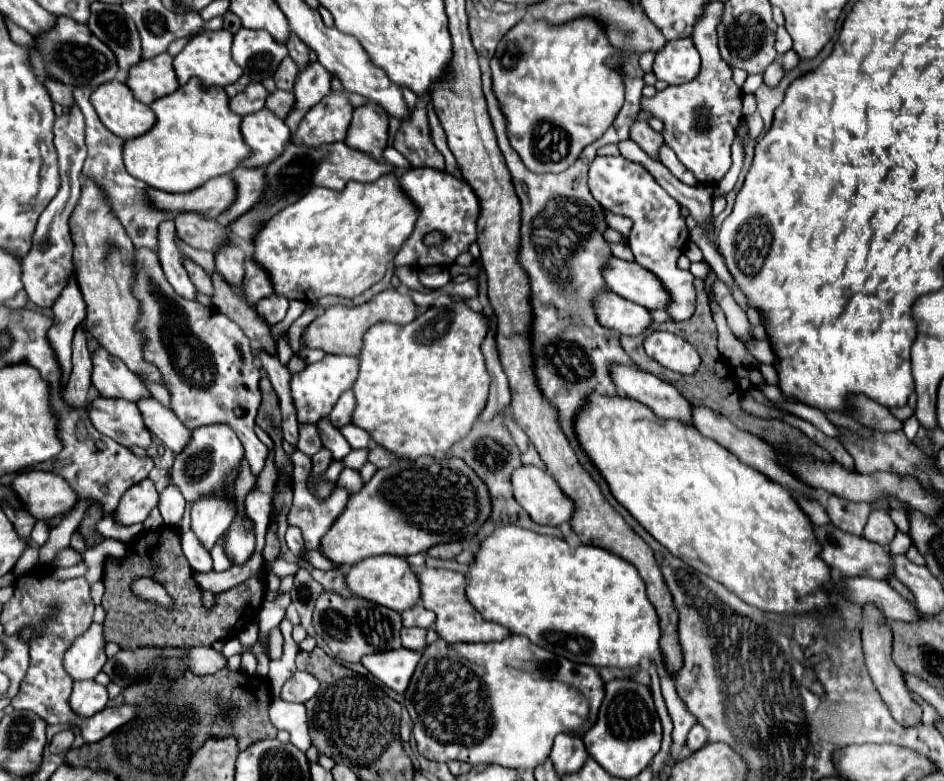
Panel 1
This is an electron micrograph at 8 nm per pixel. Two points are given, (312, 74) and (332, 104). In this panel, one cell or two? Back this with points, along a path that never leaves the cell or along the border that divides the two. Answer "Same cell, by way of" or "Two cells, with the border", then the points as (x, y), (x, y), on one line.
Two cells, with the border (291, 133), (296, 132), (302, 118), (316, 104), (319, 104), (328, 96), (331, 91)

